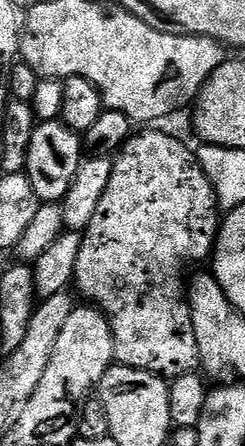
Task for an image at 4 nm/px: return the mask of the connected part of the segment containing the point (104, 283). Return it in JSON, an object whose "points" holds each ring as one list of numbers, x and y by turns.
{"points":[[140,130,129,136,112,160,110,186,106,186,106,194,102,194,94,218,90,218,90,226,82,234,74,288,110,322,117,365,175,378,197,371,200,364,184,271,188,264,200,264,203,260,205,263,211,257,222,212,206,174,196,161,195,151,168,132,148,131,152,130]]}

